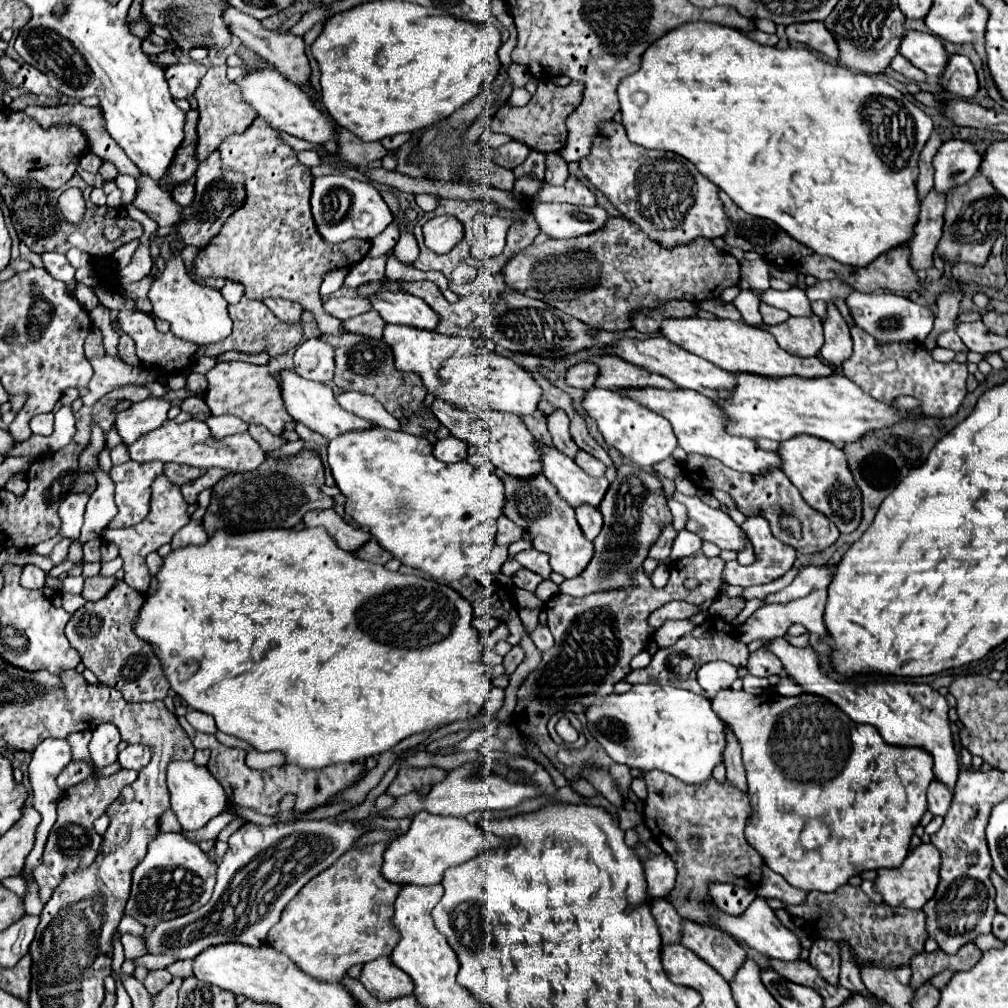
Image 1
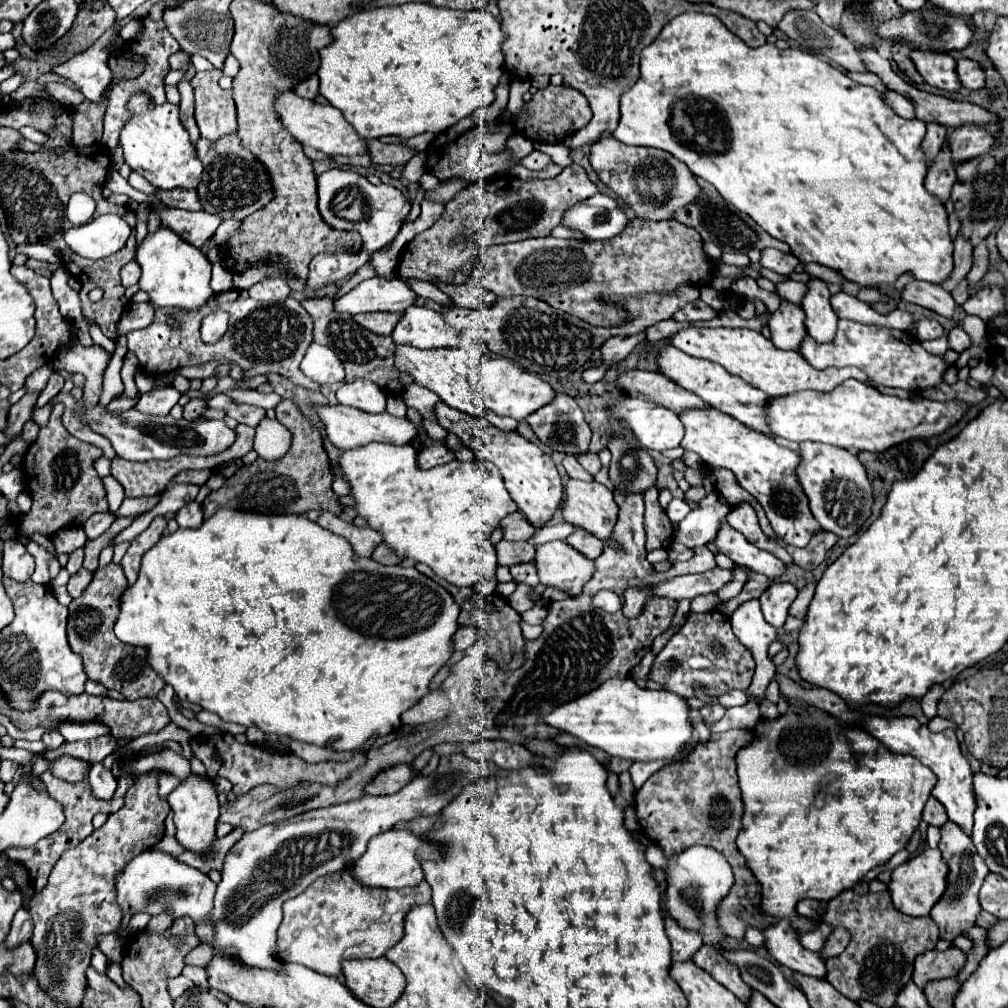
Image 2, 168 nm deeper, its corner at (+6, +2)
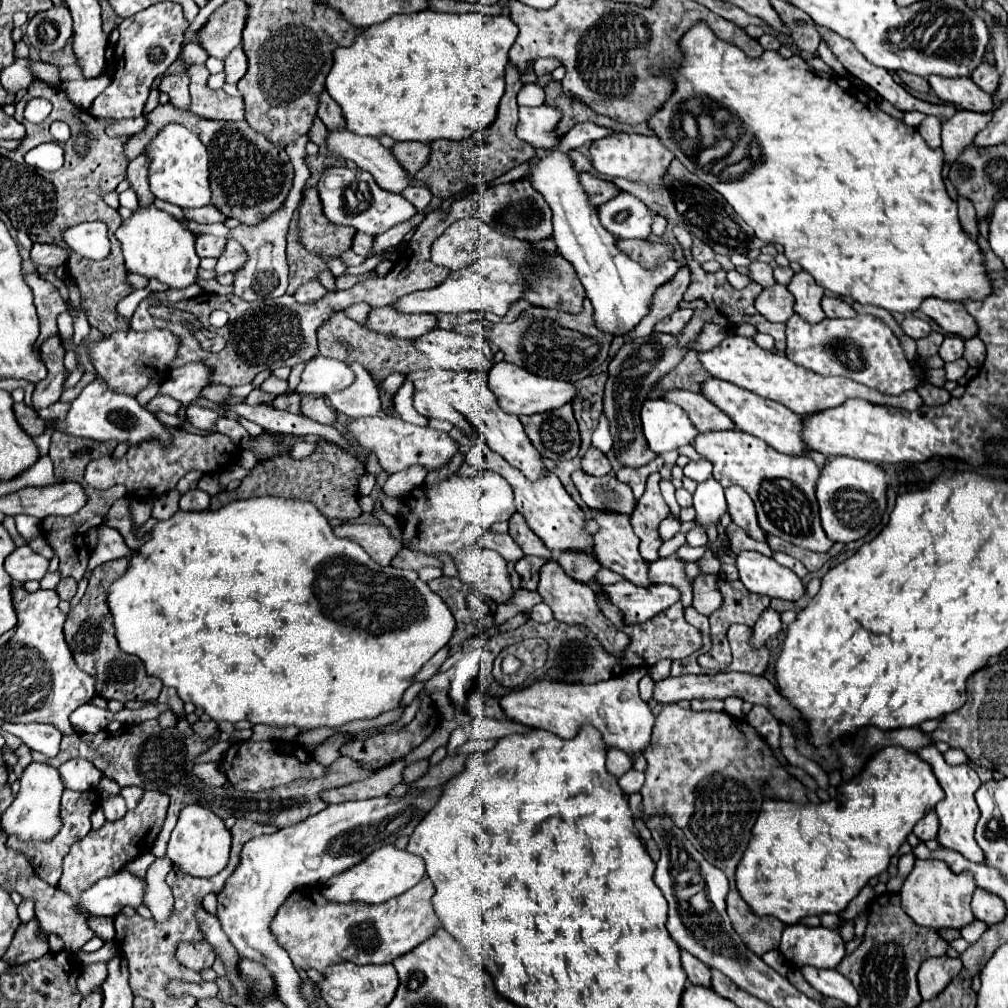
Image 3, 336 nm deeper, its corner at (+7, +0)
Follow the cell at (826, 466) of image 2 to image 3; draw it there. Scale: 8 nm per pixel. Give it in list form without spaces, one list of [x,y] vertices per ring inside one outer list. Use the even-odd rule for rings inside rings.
[[[829,459],[817,483],[817,501],[821,507],[821,521],[827,537],[839,543],[857,541],[881,523],[881,517],[887,509],[885,471],[877,463],[865,463],[861,459]]]

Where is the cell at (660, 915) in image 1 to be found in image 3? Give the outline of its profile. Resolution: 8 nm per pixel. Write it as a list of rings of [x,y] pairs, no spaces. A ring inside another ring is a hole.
[[[681,951],[681,963],[683,963],[683,969],[685,969],[687,977],[689,977],[689,983],[711,987],[711,969],[705,967],[705,963],[697,961],[687,951]]]

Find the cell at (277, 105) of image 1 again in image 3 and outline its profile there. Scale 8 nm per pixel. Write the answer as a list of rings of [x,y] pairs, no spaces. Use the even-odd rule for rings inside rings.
[[[339,129],[327,135],[327,147],[335,155],[355,161],[359,169],[369,171],[385,191],[403,193],[409,187],[409,173],[393,157],[393,151],[385,149],[375,137],[359,137],[347,129]]]

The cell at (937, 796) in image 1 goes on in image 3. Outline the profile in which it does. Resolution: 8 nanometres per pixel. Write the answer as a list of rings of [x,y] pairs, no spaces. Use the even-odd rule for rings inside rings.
[[[931,811],[931,813],[927,813],[927,815],[913,827],[913,835],[915,835],[919,841],[929,841],[929,839],[935,839],[935,837],[937,837],[937,829],[939,829],[939,821],[937,821],[935,811]]]

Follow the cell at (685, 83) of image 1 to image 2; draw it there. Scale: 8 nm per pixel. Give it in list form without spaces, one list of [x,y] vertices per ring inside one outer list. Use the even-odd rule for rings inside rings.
[[[682,13],[674,17],[662,29],[660,37],[656,37],[640,55],[640,79],[620,97],[620,123],[612,135],[626,145],[642,145],[656,147],[672,153],[676,159],[688,165],[692,173],[716,187],[716,191],[738,211],[748,213],[766,233],[790,245],[792,253],[802,263],[822,263],[830,269],[842,271],[844,277],[862,285],[862,287],[880,287],[896,281],[904,271],[914,273],[916,279],[942,283],[952,271],[952,241],[948,235],[948,217],[944,205],[934,199],[924,189],[926,177],[926,161],[920,149],[920,143],[926,133],[926,123],[920,119],[902,119],[894,113],[894,109],[882,99],[882,93],[852,81],[840,69],[830,65],[825,58],[818,57],[809,51],[799,48],[778,49],[776,45],[748,47],[738,35],[726,29],[722,21],[714,15],[704,13]],[[722,129],[728,129],[728,139],[724,151],[708,151],[712,145],[722,145]]]

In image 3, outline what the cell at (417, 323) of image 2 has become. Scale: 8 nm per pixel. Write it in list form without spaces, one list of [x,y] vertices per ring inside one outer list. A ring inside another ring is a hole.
[[[437,327],[429,335],[415,339],[415,343],[421,353],[447,371],[479,371],[489,375],[495,365],[493,351],[481,335],[463,337]]]

